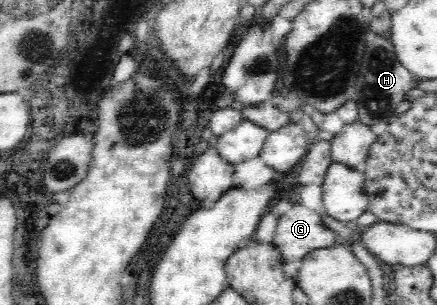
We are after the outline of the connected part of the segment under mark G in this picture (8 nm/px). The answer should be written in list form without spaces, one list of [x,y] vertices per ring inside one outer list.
[[[301,203],[294,204],[280,217],[272,239],[282,264],[301,261],[309,252],[331,247],[339,241],[340,238],[321,220],[321,213]]]

